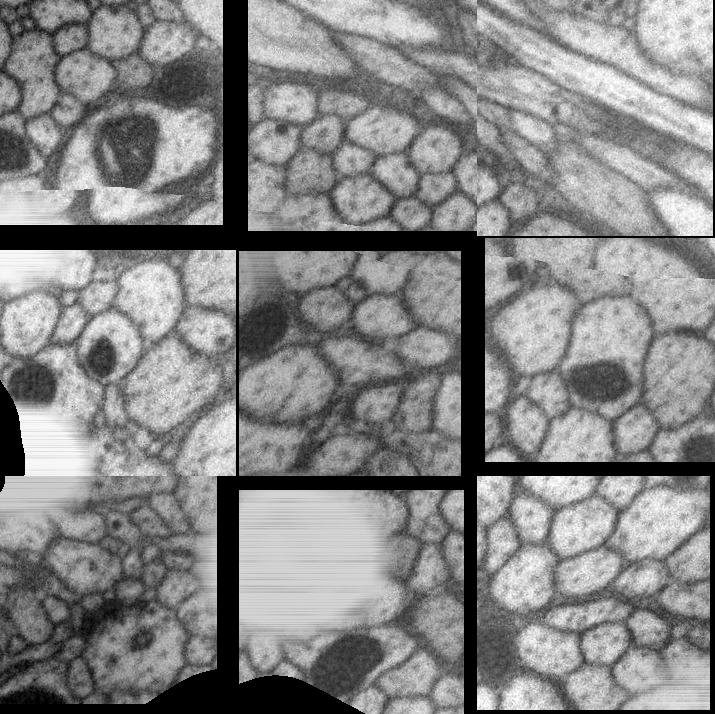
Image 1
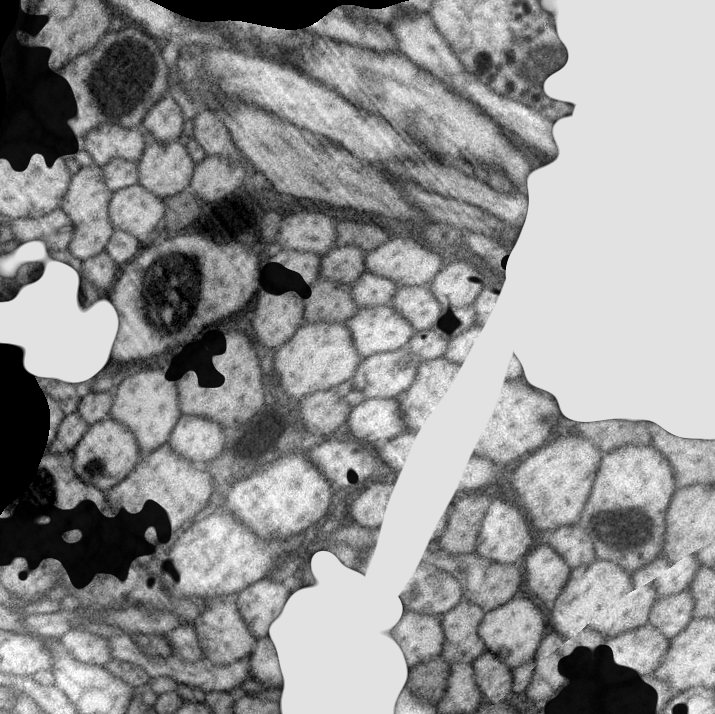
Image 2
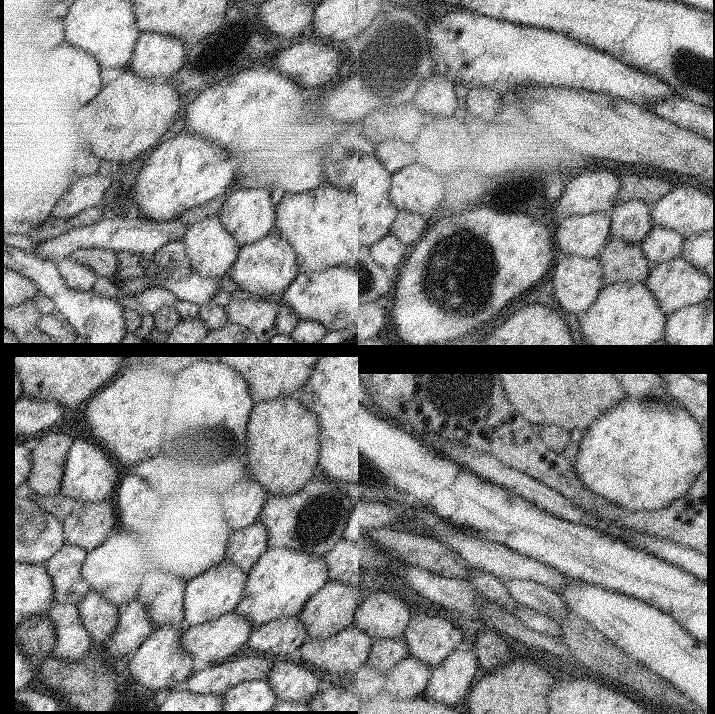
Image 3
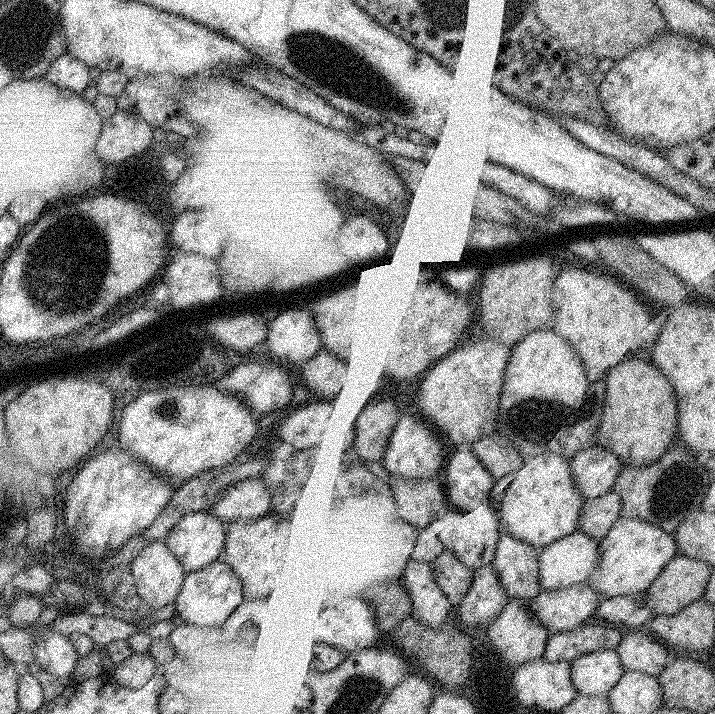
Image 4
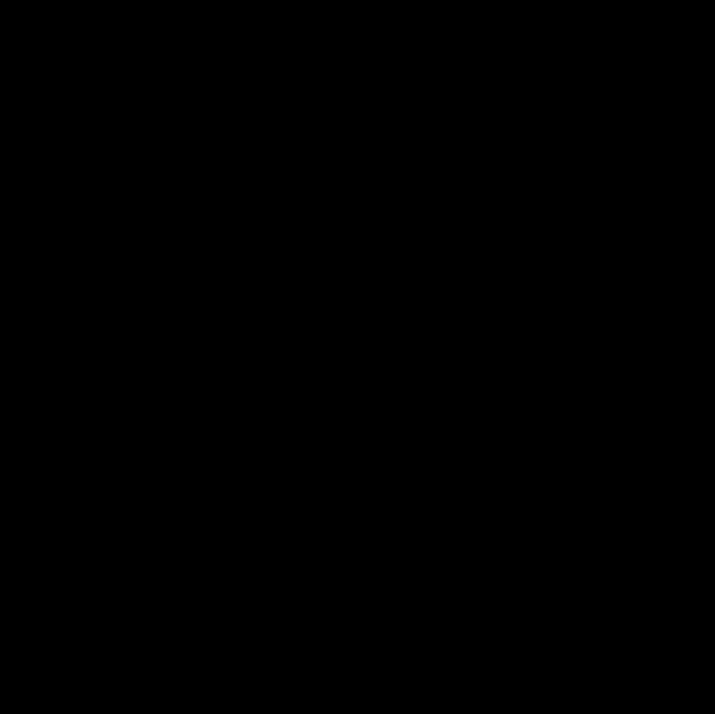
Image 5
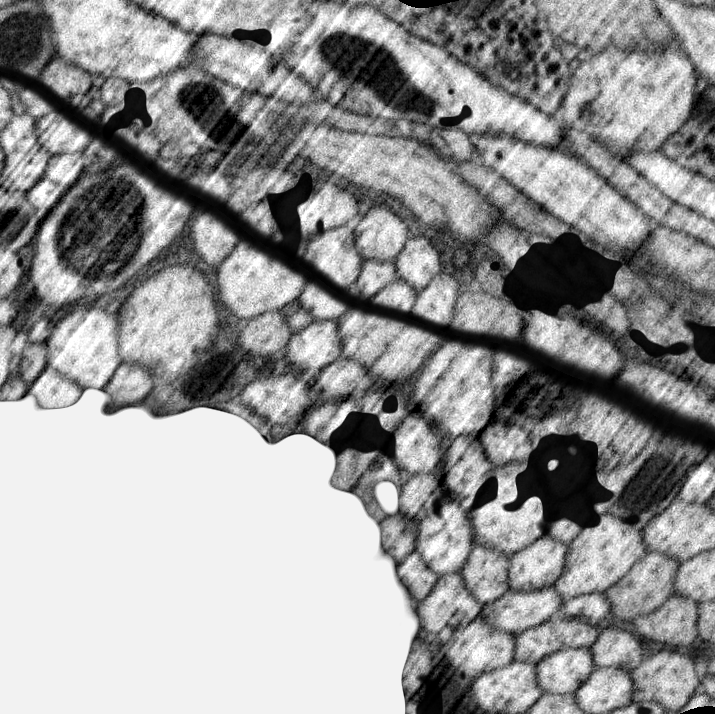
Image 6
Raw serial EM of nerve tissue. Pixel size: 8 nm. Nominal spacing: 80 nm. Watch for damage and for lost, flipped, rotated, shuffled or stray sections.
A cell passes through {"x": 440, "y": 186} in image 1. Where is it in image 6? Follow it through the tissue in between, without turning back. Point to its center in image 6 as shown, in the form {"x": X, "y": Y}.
{"x": 373, "y": 277}

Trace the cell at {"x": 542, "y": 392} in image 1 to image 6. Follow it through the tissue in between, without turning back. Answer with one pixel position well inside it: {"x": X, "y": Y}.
{"x": 504, "y": 444}

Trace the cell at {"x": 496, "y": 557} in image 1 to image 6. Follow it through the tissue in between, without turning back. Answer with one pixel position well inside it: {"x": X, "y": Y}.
{"x": 449, "y": 605}

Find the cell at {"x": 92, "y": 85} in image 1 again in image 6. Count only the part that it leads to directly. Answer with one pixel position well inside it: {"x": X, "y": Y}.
{"x": 61, "y": 133}

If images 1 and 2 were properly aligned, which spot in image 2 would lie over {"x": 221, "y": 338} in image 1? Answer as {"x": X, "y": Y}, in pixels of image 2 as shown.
{"x": 217, "y": 442}

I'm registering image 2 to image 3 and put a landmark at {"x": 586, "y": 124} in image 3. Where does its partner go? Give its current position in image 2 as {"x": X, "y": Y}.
{"x": 303, "y": 163}

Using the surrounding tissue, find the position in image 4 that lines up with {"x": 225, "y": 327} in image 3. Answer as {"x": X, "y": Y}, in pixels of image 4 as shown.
{"x": 173, "y": 655}

